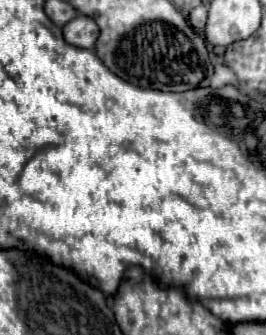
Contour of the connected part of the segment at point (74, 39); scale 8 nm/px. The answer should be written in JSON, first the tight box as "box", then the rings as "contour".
{"box":[62,16,98,48],"contour":[[[76,16],[72,22],[62,26],[64,40],[78,48],[94,48],[94,42],[98,38],[98,26],[88,16]]]}

